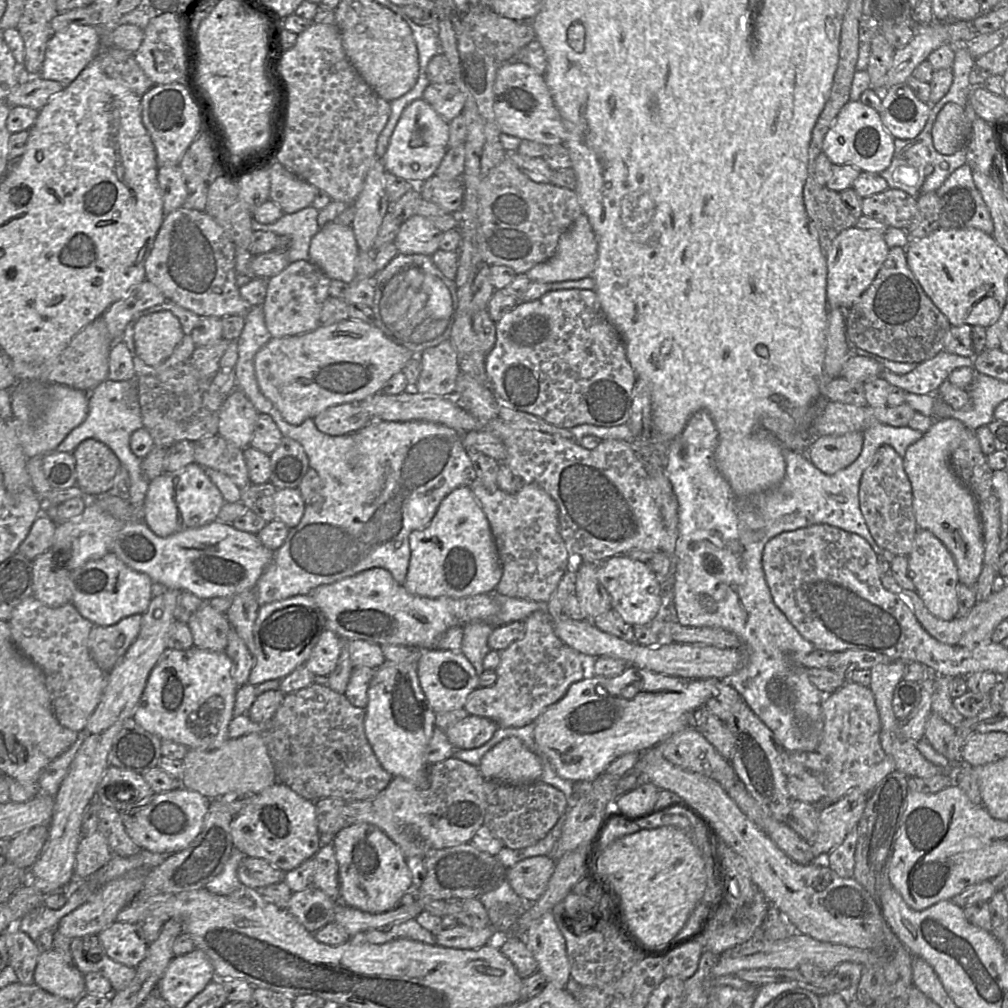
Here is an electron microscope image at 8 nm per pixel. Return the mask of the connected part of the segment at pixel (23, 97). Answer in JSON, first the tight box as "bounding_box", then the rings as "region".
{"bounding_box":[8,76,64,110],"region":[[[40,76],[25,79],[8,95],[9,106],[24,106],[40,110],[47,102],[64,89],[57,81],[45,80]]]}

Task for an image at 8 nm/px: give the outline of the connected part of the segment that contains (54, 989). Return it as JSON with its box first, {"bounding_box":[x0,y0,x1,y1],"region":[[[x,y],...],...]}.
{"bounding_box":[34,949,86,1002],"region":[[[53,949],[39,956],[34,981],[46,992],[74,1002],[86,993],[84,974]]]}

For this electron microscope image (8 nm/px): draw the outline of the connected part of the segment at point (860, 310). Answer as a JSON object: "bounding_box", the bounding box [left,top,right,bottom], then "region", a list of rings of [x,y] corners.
{"bounding_box":[846,246,952,363],"region":[[[898,246],[889,248],[887,258],[882,264],[880,270],[877,272],[873,282],[854,302],[854,304],[847,310],[846,319],[847,338],[851,345],[854,345],[855,347],[866,350],[873,354],[879,355],[891,361],[902,363],[920,363],[922,361],[933,358],[937,353],[944,349],[945,336],[949,332],[951,326],[952,325],[947,319],[947,317],[936,307],[932,300],[927,296],[927,294],[924,292],[923,288],[913,275],[912,271],[910,270],[907,263],[906,248]]]}

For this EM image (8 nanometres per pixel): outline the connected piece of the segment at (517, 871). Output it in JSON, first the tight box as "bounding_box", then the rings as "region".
{"bounding_box":[506,856,555,903],"region":[[[549,856],[532,857],[507,868],[506,881],[527,903],[534,903],[545,892],[555,867]]]}

